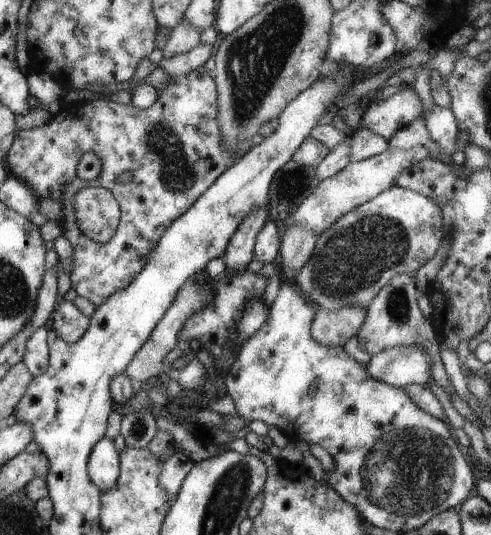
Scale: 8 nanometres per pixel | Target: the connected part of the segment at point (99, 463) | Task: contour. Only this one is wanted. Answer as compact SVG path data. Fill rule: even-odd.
M104 436L92 448L88 460L87 472L89 480L101 493L110 490L120 476L120 454L113 440Z

